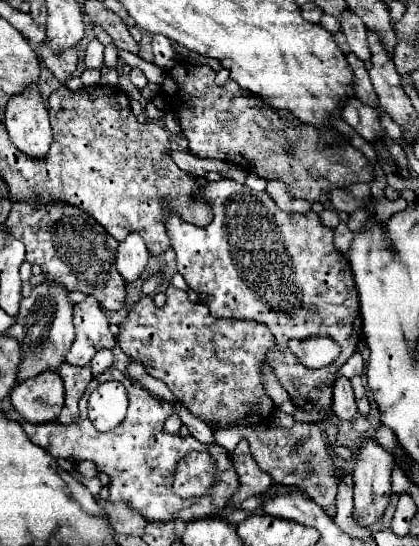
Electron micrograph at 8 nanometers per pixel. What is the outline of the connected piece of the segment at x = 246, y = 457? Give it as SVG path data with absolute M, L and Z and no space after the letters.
M241 439L241 443L235 449L235 471L241 479L241 489L233 496L233 503L241 503L251 495L259 495L263 491L269 489L269 485L273 483L273 479L269 479L269 475L265 475L265 471L261 471L257 467L257 461L253 459L251 451L249 451L249 443L245 439Z

